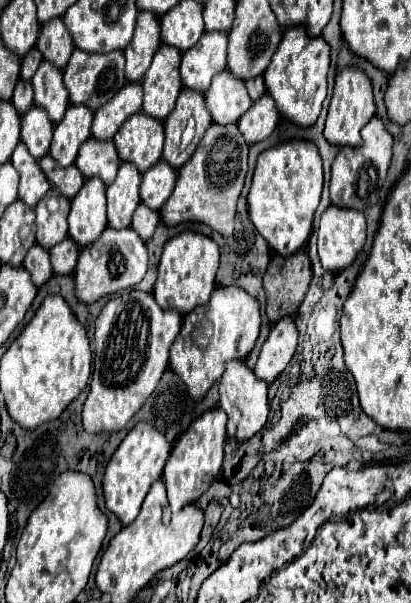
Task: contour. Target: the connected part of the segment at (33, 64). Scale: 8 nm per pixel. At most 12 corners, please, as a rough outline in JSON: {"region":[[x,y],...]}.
{"region":[[40,50],[22,58],[22,80],[30,80],[42,62]]}

